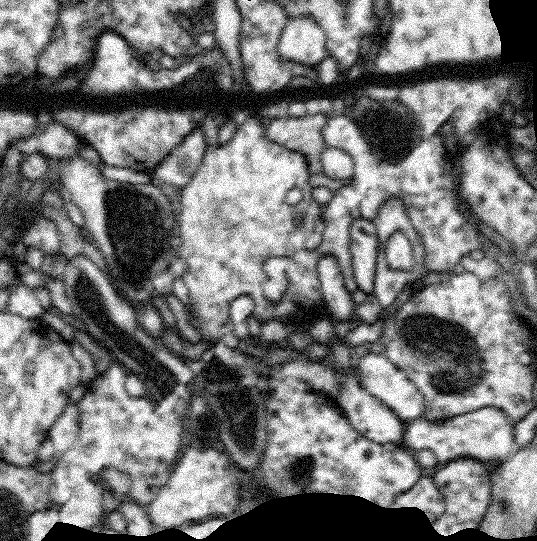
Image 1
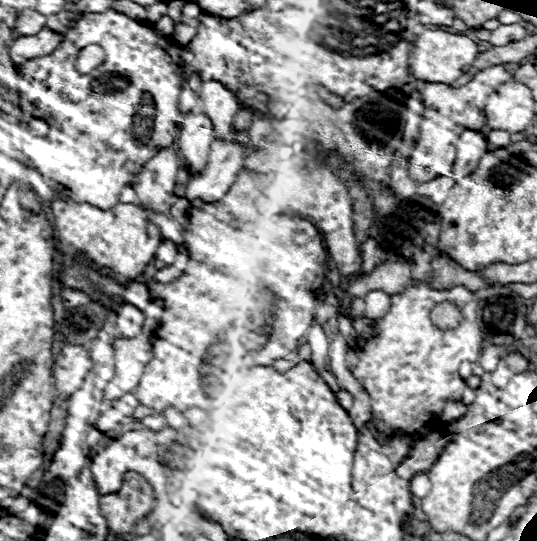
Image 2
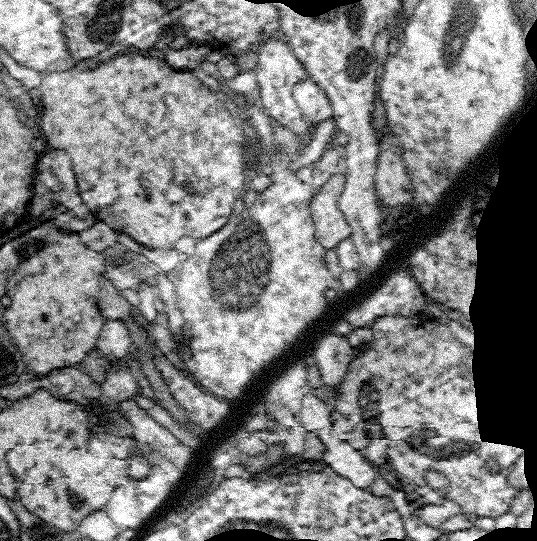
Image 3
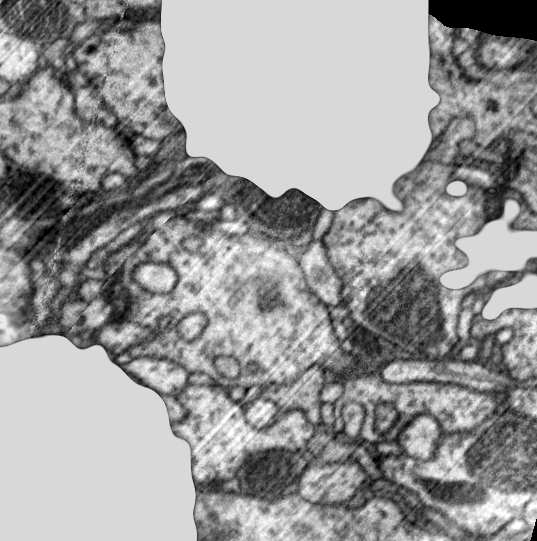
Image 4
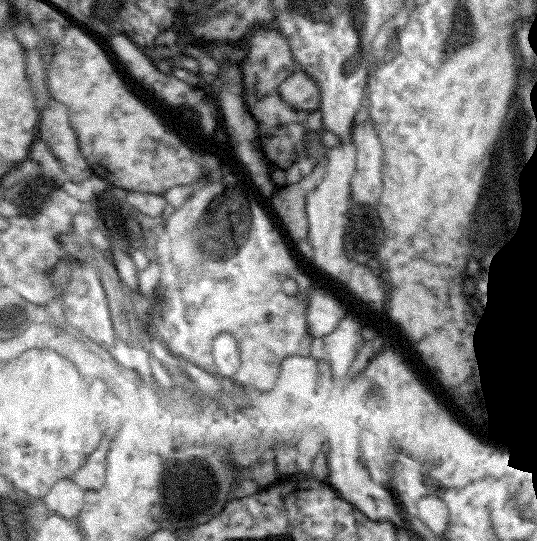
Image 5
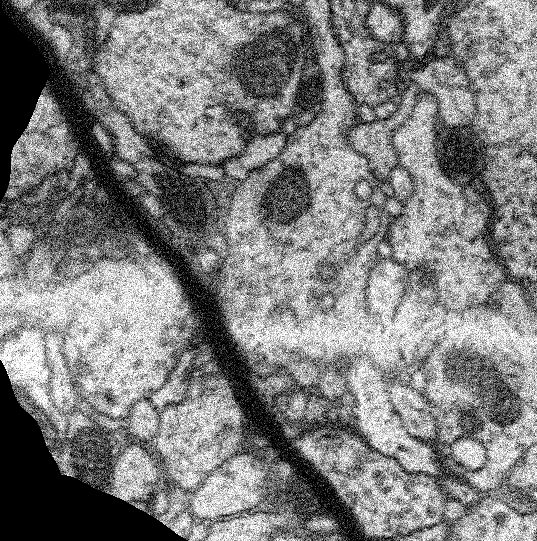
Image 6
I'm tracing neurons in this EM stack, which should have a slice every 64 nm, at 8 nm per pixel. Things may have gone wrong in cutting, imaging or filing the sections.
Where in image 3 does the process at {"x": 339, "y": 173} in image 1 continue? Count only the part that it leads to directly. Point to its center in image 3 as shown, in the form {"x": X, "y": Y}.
{"x": 349, "y": 257}

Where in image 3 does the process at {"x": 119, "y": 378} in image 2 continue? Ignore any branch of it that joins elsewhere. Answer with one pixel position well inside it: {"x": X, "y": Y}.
{"x": 331, "y": 228}

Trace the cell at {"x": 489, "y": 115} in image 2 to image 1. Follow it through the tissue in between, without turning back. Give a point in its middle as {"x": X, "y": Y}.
{"x": 80, "y": 502}

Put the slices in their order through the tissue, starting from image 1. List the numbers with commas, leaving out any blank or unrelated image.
1, 4, 6, 5, 3, 2

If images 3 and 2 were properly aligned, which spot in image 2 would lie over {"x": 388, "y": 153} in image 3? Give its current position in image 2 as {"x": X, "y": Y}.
{"x": 55, "y": 405}

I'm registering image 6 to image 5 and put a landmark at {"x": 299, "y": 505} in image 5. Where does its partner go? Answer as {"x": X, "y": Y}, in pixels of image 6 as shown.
{"x": 332, "y": 456}

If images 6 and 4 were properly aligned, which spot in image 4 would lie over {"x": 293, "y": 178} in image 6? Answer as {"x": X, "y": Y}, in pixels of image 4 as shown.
{"x": 286, "y": 306}

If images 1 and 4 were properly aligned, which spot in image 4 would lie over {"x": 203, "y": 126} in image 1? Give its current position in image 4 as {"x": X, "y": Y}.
{"x": 344, "y": 304}

